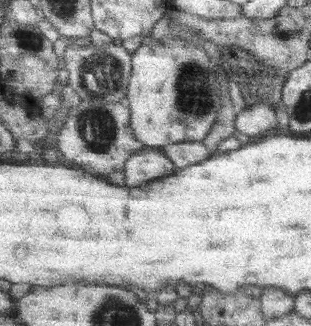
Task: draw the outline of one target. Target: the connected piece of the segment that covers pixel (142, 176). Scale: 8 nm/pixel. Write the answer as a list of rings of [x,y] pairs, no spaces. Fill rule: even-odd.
[[[146,148],[131,157],[126,166],[127,185],[141,187],[166,178],[179,170],[178,165],[157,148]]]

